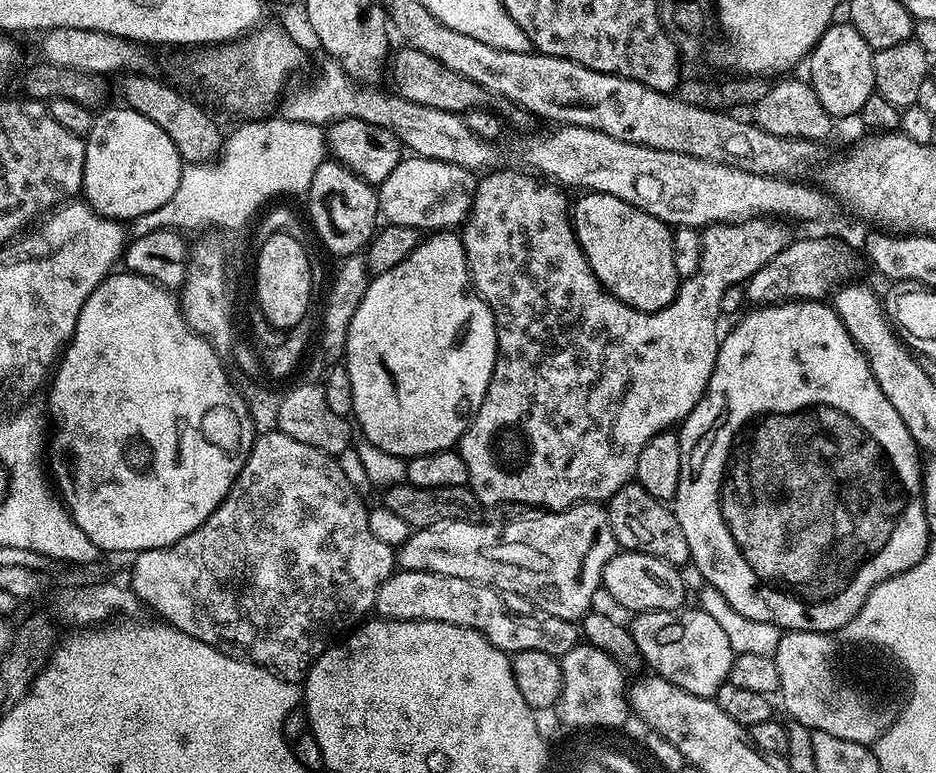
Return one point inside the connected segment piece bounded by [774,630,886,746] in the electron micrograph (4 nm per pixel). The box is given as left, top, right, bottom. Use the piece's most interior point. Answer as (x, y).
(814, 696)

